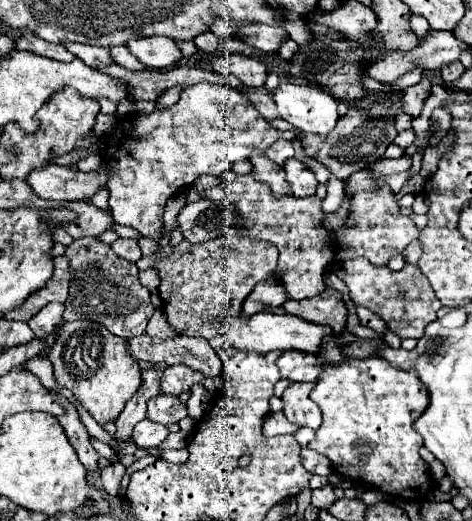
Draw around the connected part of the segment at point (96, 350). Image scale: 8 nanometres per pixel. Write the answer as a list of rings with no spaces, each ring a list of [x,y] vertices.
[[[90,320],[64,322],[48,358],[54,364],[56,382],[74,392],[98,424],[114,422],[124,402],[132,398],[142,382],[140,366],[128,352],[128,340],[114,336],[102,324]]]

